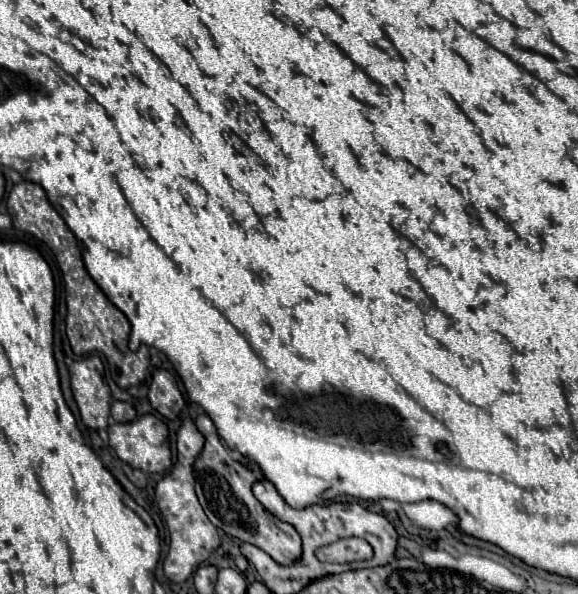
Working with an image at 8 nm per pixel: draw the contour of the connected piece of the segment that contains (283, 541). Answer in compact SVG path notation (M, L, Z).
M207 414L197 416L195 424L201 430L201 434L205 436L205 448L195 462L195 492L199 496L199 502L205 510L205 514L209 516L209 520L217 528L221 528L225 534L261 548L277 564L281 564L281 566L295 564L303 554L301 536L295 532L295 528L291 524L277 520L273 514L269 514L261 506L261 502L257 502L257 498L251 492L251 486L259 480L259 474L255 474L253 470L245 468L243 464L235 462L229 456L227 448L223 446L221 438L217 434L213 420Z

